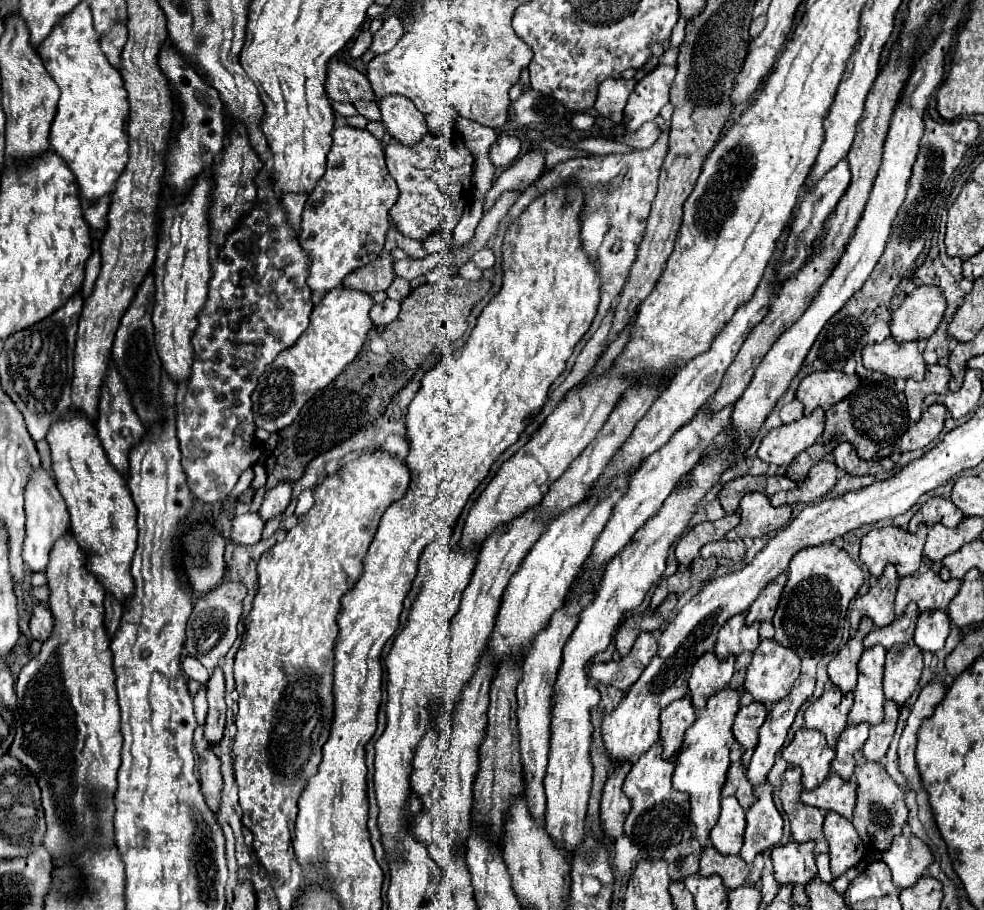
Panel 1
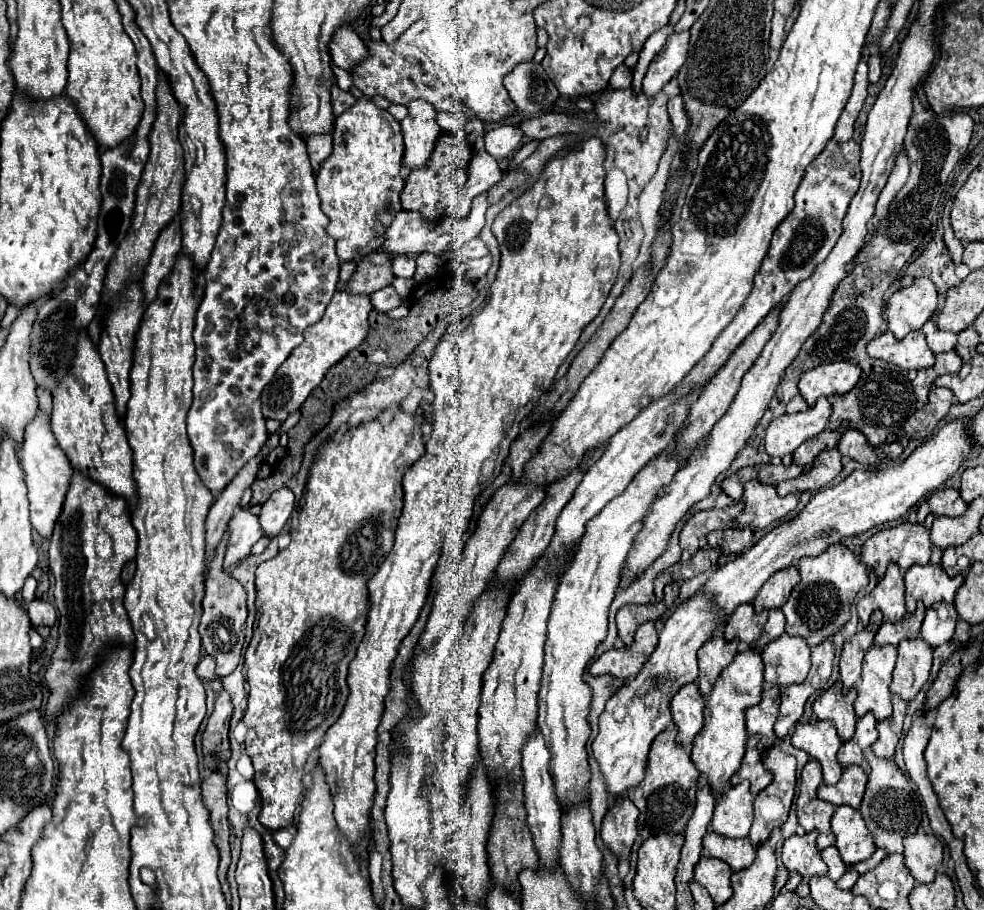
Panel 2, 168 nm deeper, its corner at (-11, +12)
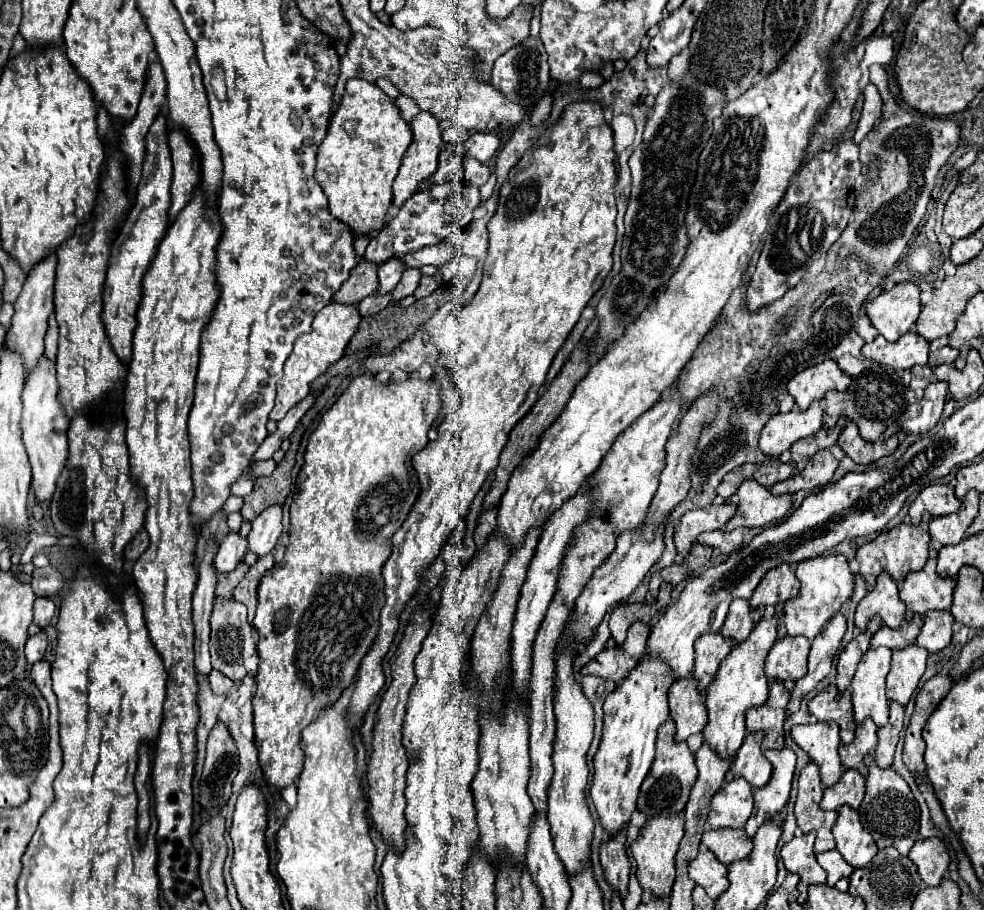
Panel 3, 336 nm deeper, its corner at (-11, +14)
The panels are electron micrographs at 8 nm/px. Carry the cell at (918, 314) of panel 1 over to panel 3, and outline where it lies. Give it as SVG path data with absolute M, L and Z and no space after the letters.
M913 282L895 284L891 290L881 292L877 298L869 300L865 310L873 328L885 340L897 342L919 318L919 288Z

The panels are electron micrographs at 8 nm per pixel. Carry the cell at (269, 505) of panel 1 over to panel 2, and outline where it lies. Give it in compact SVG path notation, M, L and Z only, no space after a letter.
M289 488L275 490L269 496L269 500L263 504L261 514L259 514L263 534L265 536L279 534L279 530L285 526L287 518L293 512L293 506L295 506L295 494Z

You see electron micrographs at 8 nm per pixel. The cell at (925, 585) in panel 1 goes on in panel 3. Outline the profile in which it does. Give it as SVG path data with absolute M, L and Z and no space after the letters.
M923 570L911 572L899 590L901 600L907 606L907 620L913 614L925 614L929 610L949 610L955 580L941 578L939 574L925 574Z

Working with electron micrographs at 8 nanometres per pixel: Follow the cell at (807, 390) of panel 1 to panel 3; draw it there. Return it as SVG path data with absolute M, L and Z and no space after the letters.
M825 360L821 364L815 364L799 374L795 374L787 382L787 392L795 398L795 404L801 410L807 410L811 402L821 400L825 392L829 390L847 390L851 384L851 378L839 370L839 366L833 360Z

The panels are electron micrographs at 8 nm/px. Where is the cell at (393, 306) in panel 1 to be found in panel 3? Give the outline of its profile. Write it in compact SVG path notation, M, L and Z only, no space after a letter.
M385 294L385 296L367 296L365 300L359 302L357 308L359 308L361 316L373 316L379 310L383 310L389 302L391 302L391 294Z

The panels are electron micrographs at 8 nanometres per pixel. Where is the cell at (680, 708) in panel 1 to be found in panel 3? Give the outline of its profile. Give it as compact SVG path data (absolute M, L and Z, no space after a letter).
M695 678L675 680L669 688L669 710L671 718L677 722L675 738L679 742L687 740L691 734L703 732L707 724L705 698L697 690Z

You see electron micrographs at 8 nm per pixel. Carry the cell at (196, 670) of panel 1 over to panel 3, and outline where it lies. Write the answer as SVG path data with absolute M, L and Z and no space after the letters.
M217 670L211 672L209 684L211 684L211 690L213 690L217 696L223 696L223 694L227 694L229 690L233 690L233 682L231 682L227 676L219 674Z

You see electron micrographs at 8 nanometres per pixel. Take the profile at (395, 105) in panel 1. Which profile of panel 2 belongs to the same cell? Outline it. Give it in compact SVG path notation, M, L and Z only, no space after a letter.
M417 98L407 104L409 114L401 120L401 130L405 136L405 156L403 162L407 168L419 168L427 162L441 128L435 122L437 110L425 100Z

